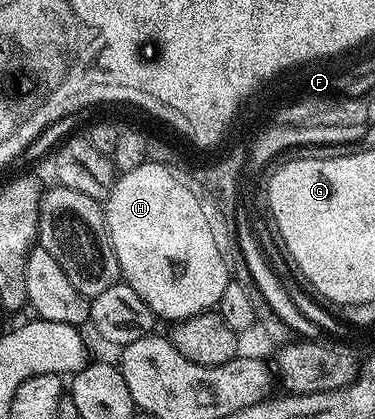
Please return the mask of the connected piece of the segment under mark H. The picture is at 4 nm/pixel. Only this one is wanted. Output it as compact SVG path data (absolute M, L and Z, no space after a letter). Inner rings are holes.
M147 162L135 170L120 173L108 200L104 201L103 211L109 241L121 267L120 279L147 302L154 317L176 322L216 309L230 278L205 221L206 209L201 209L196 194L168 171L164 164Z

